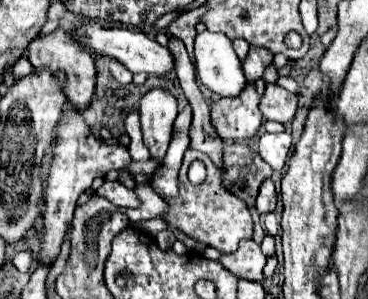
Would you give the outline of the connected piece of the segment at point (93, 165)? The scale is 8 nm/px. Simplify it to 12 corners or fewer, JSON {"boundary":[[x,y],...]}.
{"boundary":[[64,109],[46,183],[40,263],[58,257],[76,201],[132,159]]}

